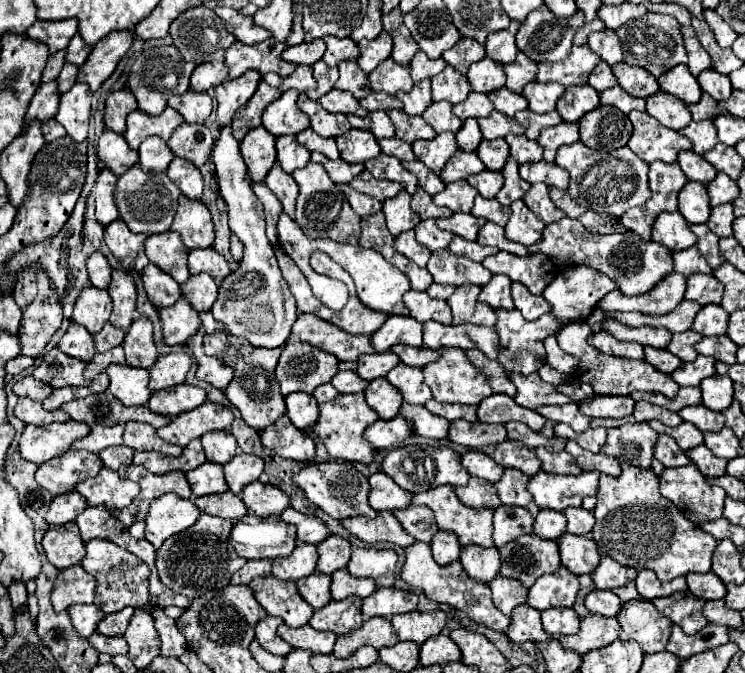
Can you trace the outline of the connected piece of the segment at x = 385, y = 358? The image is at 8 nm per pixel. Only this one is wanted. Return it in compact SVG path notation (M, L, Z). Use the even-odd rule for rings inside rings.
M384 351L384 353L370 353L358 359L358 369L356 373L366 379L378 379L378 377L386 377L386 373L390 369L394 369L396 365L400 365L400 359L396 357L396 353L392 351Z

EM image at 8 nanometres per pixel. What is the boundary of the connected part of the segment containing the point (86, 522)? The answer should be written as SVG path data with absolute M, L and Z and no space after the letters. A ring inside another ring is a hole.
M104 505L98 507L88 507L84 509L78 517L76 517L76 525L80 529L80 537L84 543L92 541L92 539L106 539L112 543L118 543L122 547L126 547L128 537L122 537L122 533L126 533L126 527L116 521L108 509L104 509Z

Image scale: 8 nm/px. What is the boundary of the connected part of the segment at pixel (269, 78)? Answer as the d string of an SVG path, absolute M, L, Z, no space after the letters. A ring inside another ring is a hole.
M298 65L296 71L288 77L280 77L276 73L268 73L264 75L264 81L270 85L270 87L276 87L280 91L288 91L288 89L296 89L296 91L308 91L308 89L314 89L316 87L316 81L312 77L312 69L306 67L306 65Z

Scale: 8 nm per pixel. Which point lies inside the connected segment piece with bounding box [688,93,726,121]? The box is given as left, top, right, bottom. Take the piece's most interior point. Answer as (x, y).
(706, 108)

